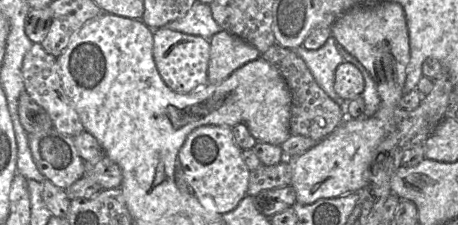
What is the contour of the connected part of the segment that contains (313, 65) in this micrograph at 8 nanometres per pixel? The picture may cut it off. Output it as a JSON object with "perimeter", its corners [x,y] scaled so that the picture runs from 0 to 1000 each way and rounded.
{"perimeter":[[[721,160],[710,196],[692,222],[672,222],[659,200],[644,218],[664,267],[692,373],[707,409],[745,476],[751,516],[758,511],[758,458],[729,400],[734,302],[751,271],[734,209],[734,178]]]}

